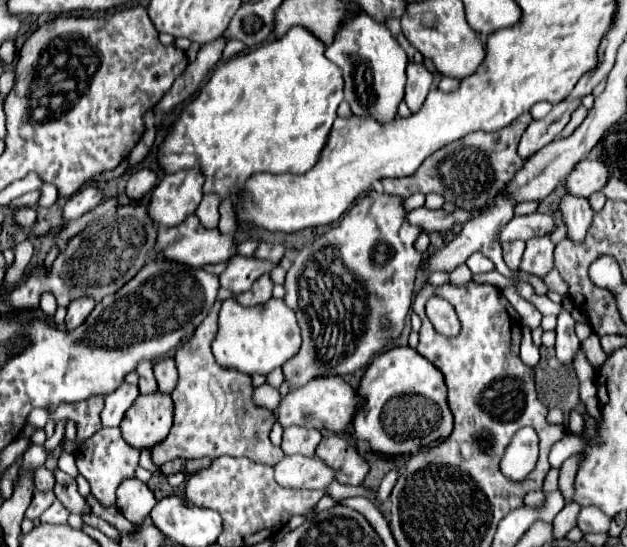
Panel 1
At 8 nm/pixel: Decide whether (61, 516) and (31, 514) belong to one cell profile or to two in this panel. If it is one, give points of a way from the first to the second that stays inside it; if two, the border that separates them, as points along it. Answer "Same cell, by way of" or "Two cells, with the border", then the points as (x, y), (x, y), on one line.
Two cells, with the border (39, 522), (41, 514), (56, 499)

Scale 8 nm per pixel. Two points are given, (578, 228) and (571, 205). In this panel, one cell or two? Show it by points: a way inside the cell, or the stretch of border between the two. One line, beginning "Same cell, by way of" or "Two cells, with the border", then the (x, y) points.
Same cell, by way of (571, 222)

